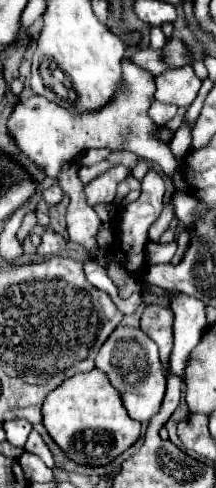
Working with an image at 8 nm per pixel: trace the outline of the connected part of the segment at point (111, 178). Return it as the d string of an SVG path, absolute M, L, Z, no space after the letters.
M123 164L111 166L109 170L101 172L97 178L93 178L83 188L87 202L91 206L95 206L95 204L111 204L113 198L115 198L115 190L117 190L119 182L123 182L129 174L131 174L131 170L127 166L123 166Z

